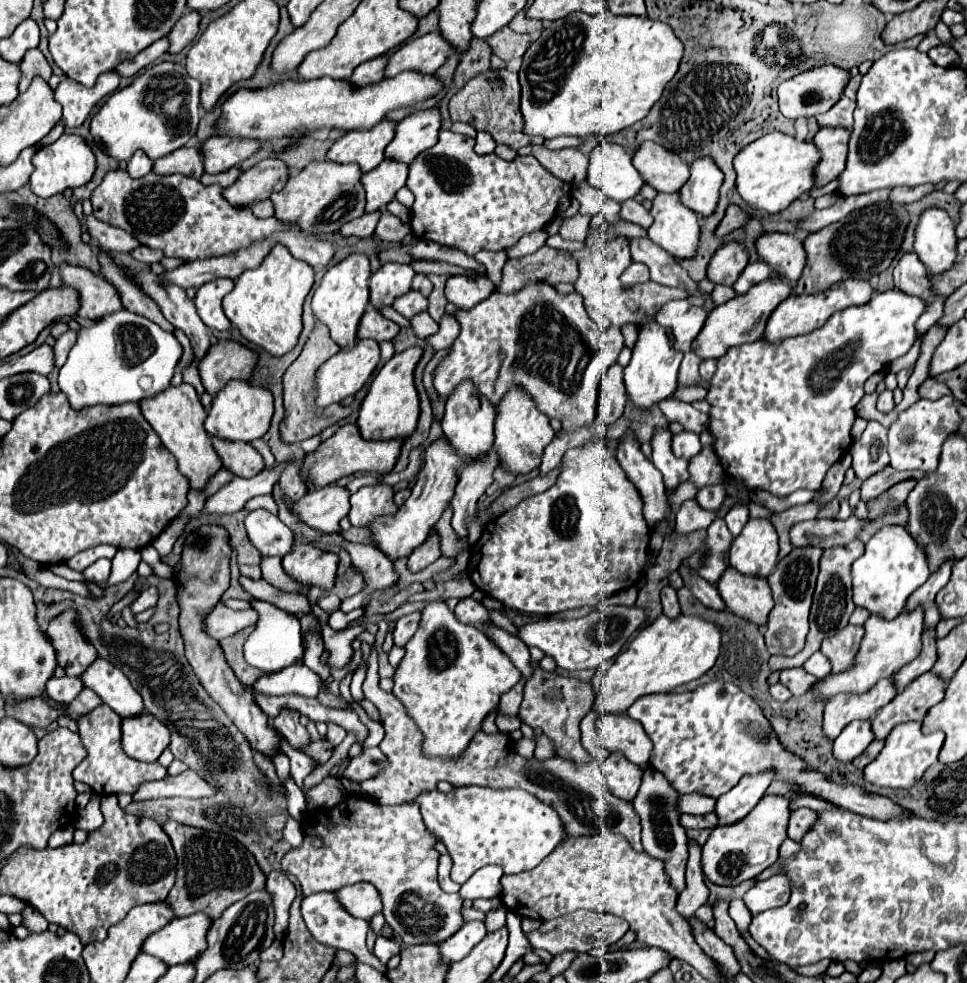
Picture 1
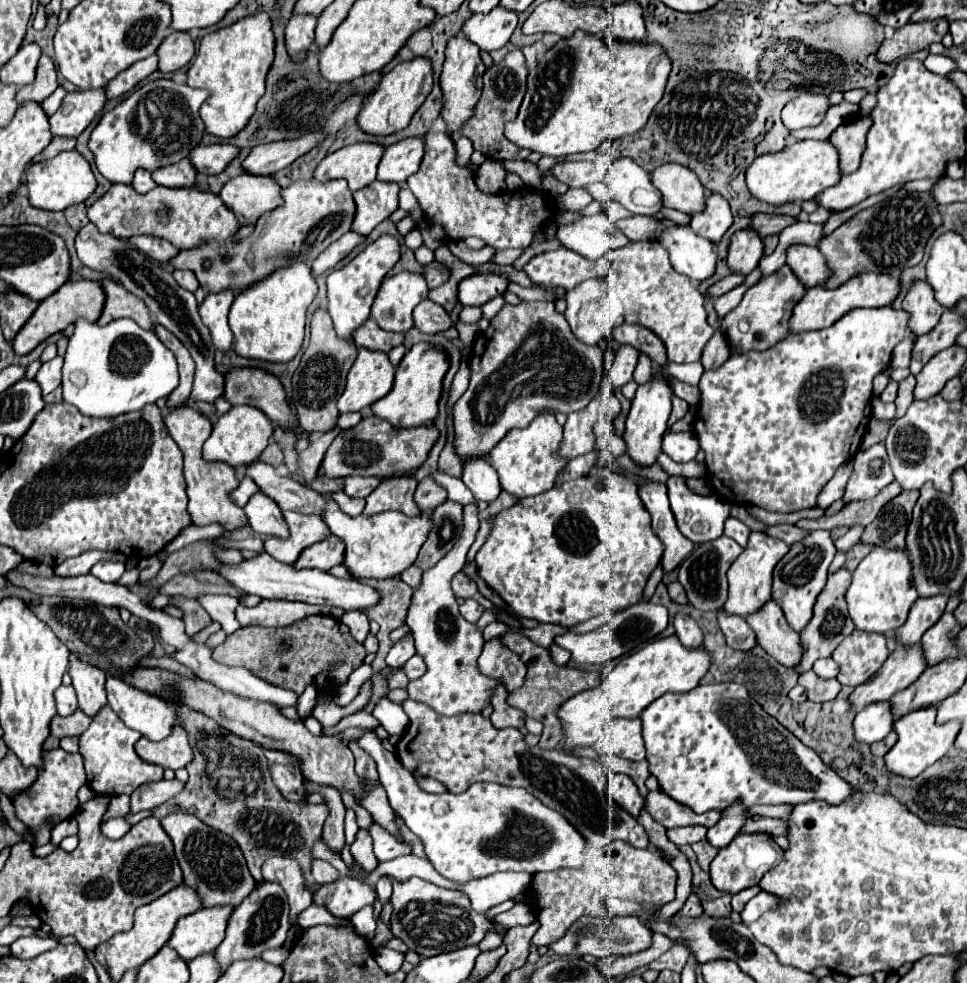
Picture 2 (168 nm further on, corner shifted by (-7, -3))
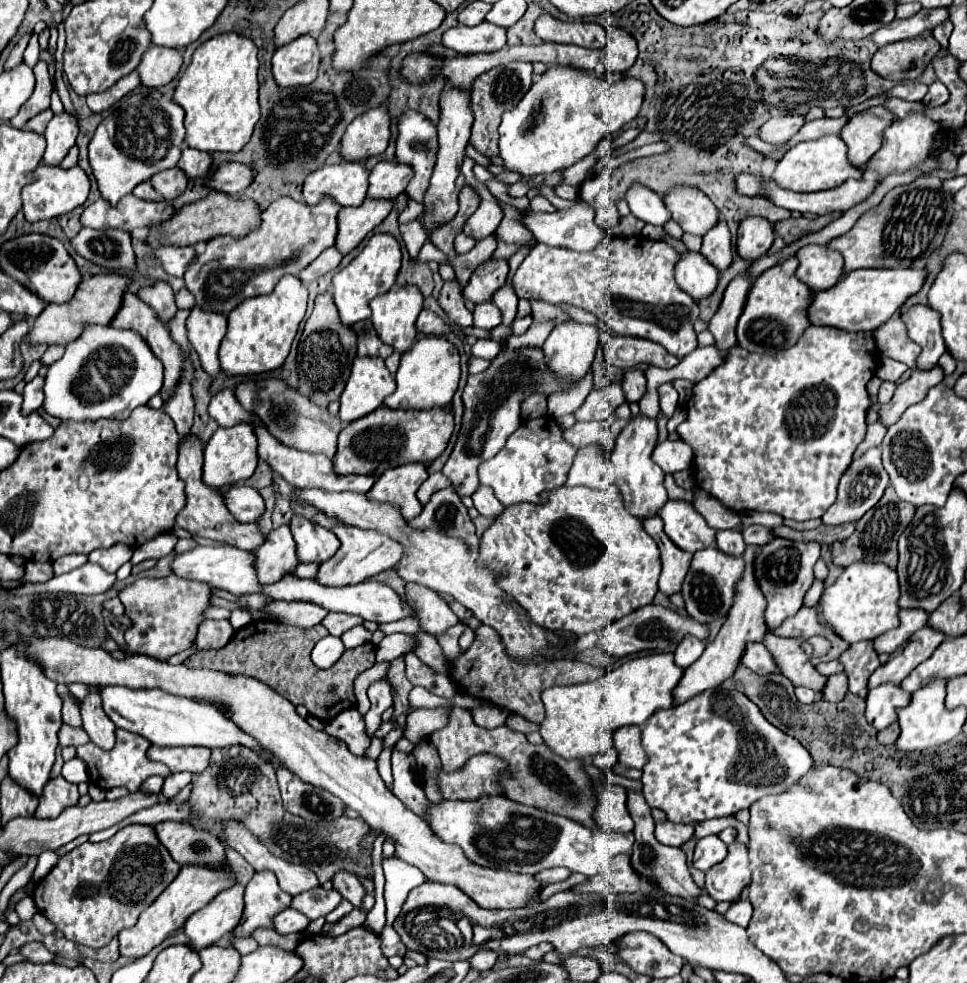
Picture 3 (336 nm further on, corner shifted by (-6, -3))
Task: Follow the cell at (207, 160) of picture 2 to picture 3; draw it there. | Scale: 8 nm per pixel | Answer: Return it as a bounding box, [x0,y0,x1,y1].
[178,148,212,178]

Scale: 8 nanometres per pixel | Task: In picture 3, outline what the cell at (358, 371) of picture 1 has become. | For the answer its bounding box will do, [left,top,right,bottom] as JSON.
[338,358,396,426]

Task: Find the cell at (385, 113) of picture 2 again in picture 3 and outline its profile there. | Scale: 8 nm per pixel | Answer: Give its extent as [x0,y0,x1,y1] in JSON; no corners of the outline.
[340,106,390,162]

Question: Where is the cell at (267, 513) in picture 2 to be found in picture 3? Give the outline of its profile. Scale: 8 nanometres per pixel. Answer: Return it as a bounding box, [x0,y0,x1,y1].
[222,484,264,522]

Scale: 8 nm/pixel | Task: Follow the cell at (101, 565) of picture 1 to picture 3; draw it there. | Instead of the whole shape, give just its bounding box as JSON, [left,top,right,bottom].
[88,544,132,574]

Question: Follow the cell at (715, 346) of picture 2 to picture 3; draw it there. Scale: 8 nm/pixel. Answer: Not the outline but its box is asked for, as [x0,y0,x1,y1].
[708,272,752,350]

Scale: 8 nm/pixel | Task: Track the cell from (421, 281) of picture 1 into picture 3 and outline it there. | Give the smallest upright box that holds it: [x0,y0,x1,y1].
[438,282,474,328]

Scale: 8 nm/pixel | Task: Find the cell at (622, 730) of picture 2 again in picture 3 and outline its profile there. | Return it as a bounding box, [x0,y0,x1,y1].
[614,726,646,770]

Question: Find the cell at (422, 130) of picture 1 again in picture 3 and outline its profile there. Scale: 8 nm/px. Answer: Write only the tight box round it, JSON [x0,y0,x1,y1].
[368,162,412,200]

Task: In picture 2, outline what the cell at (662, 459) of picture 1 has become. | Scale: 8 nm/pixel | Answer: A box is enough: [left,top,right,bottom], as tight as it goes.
[667,476,731,542]

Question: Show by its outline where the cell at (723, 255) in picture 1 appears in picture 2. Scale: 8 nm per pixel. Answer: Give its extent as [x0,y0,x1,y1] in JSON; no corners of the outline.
[727,228,763,276]

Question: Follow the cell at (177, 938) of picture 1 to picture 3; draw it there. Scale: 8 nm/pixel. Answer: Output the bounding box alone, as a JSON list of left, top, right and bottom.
[184,884,244,950]

